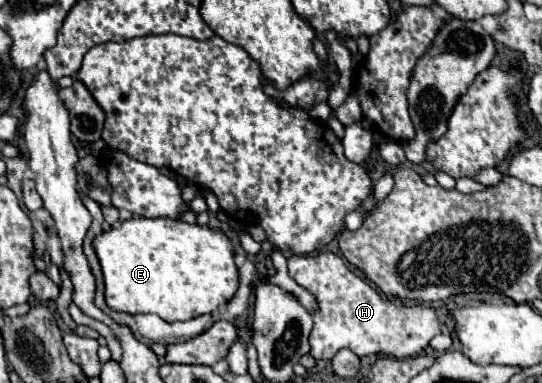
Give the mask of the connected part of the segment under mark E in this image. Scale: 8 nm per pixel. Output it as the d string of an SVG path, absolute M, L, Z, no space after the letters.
M133 217L93 239L103 277L105 299L115 311L155 313L161 319L189 321L227 303L239 285L233 243L221 229L189 225L169 217Z

